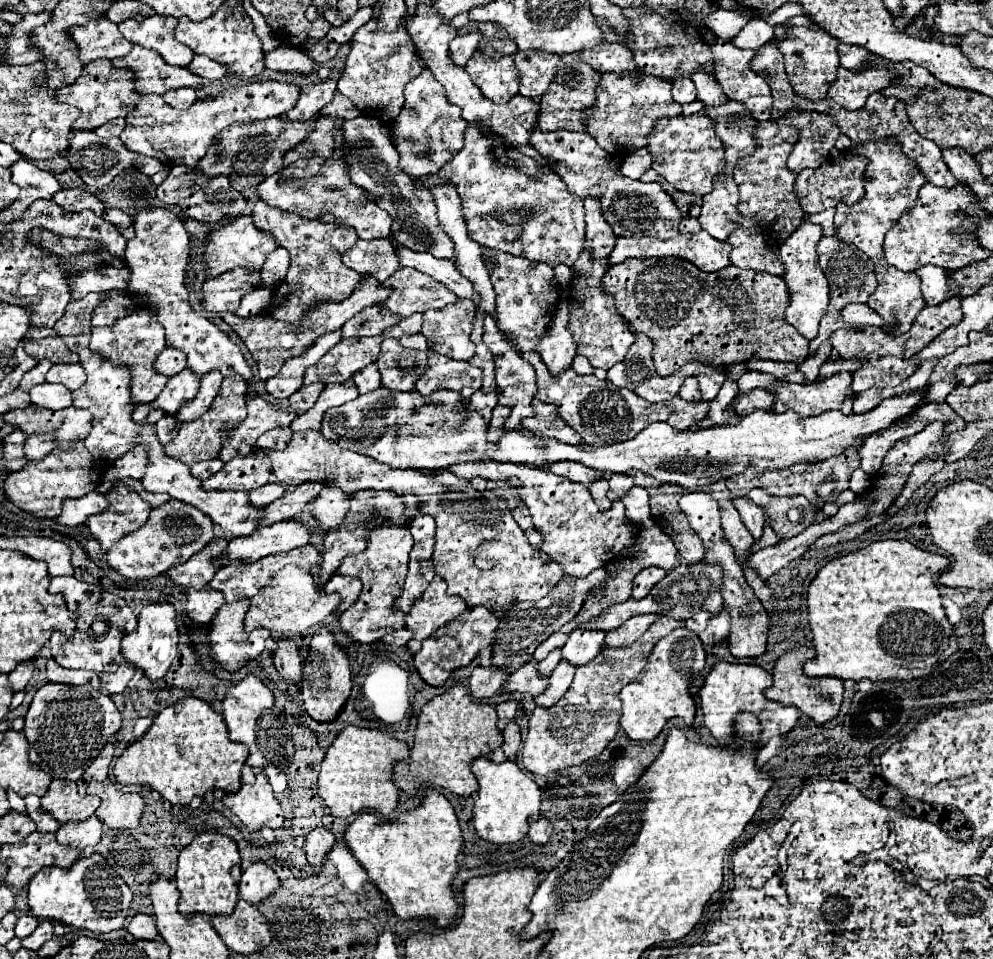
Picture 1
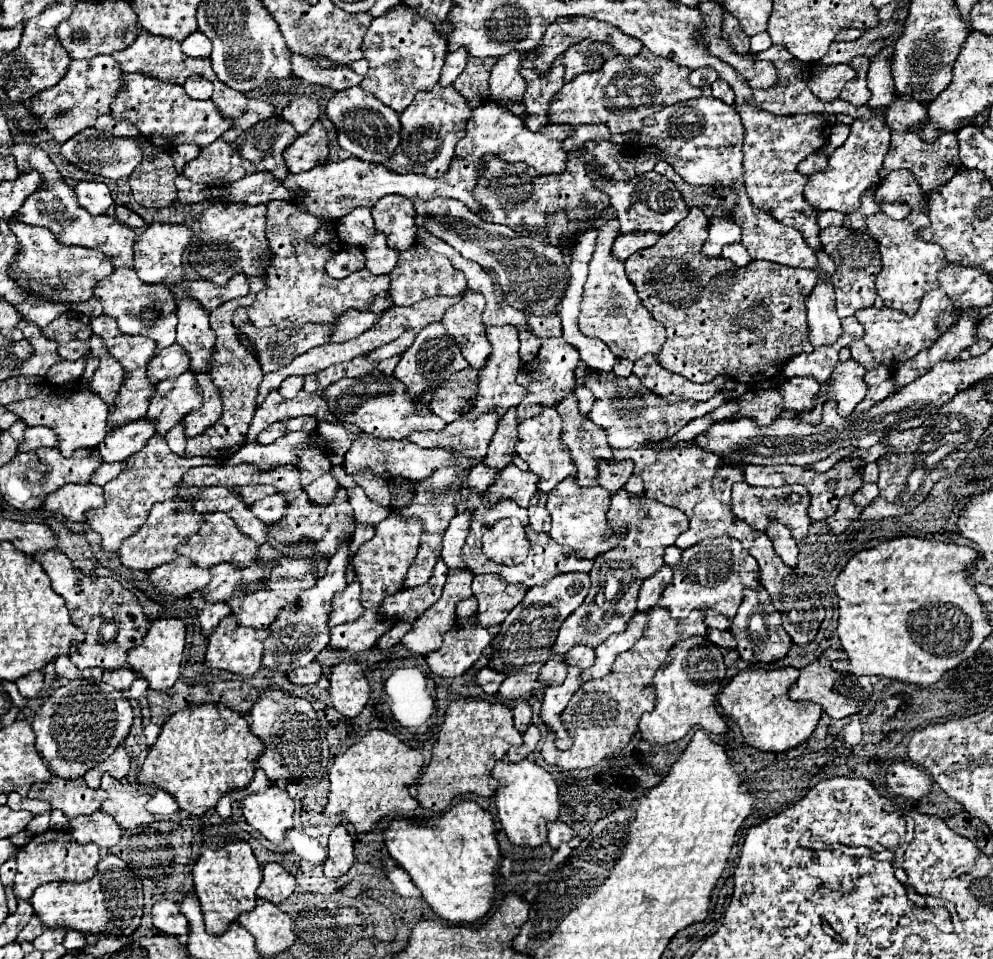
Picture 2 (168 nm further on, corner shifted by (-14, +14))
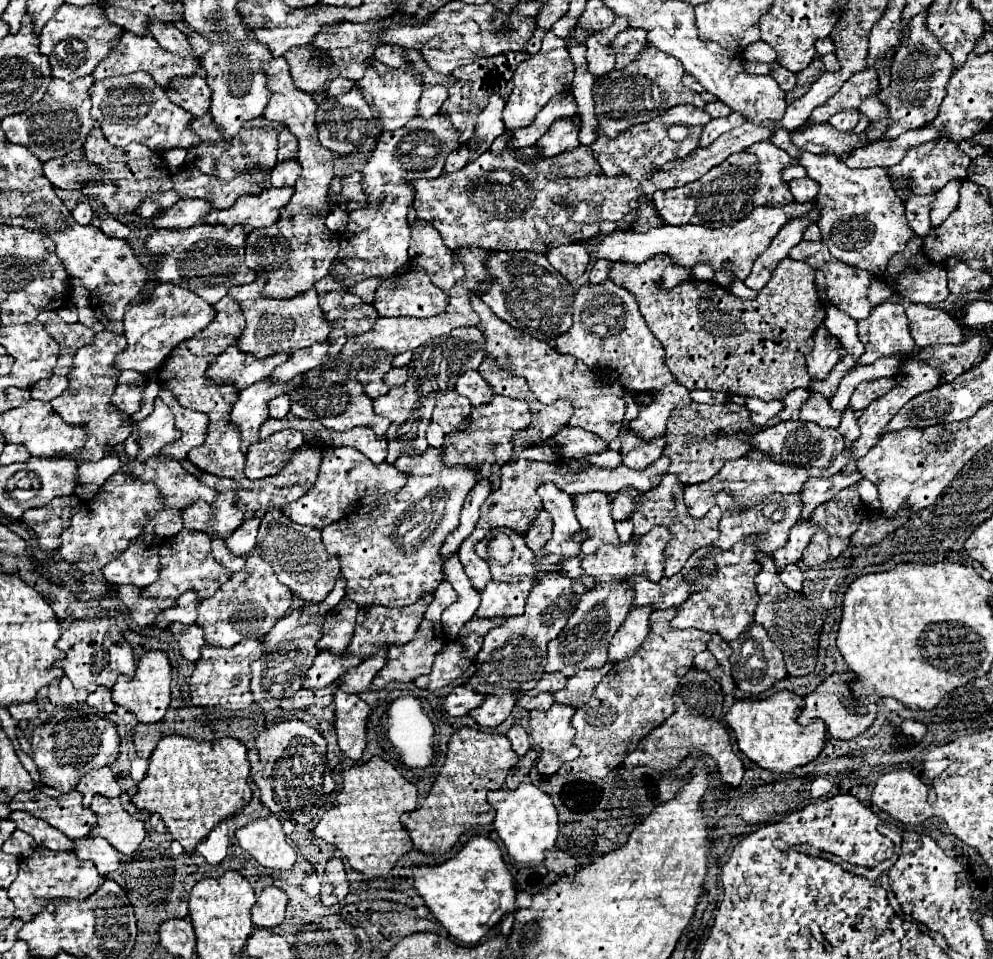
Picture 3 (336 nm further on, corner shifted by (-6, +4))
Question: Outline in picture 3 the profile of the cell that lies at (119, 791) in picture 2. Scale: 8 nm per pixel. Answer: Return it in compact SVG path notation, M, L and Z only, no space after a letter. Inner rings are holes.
M100 794L94 796L90 808L96 812L96 826L90 830L90 836L106 838L116 850L132 854L146 836L144 822L134 818L122 808L120 798L108 800Z

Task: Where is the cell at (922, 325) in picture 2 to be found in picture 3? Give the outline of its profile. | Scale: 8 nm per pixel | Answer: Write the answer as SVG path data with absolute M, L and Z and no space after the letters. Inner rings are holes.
M884 302L876 308L872 308L870 316L866 320L858 322L858 338L862 340L866 352L856 360L858 366L874 364L876 360L884 356L910 356L916 352L916 342L910 336L910 320L904 312L904 306L900 302Z

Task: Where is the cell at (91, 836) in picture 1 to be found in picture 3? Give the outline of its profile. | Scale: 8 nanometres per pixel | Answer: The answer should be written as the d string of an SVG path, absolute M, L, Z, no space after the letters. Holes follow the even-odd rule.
M86 836L86 838L72 840L72 842L76 844L74 854L78 858L92 860L102 876L108 876L108 874L112 874L118 868L120 852L108 840L96 838L96 836Z

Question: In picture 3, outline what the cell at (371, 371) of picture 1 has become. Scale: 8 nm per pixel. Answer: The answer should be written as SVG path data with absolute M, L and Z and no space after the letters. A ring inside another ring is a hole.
M392 368L392 370L384 376L384 384L388 384L388 386L400 386L400 384L406 382L406 378L408 378L406 368Z

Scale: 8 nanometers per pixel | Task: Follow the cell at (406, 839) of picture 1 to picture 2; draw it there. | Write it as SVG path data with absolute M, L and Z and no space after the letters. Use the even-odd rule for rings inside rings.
M460 802L444 816L432 818L432 826L420 820L394 820L384 832L386 848L390 856L410 874L412 882L422 890L422 898L430 908L450 924L474 924L488 914L494 904L496 876L500 868L500 846L496 840L496 828L490 812L482 810L476 802Z

